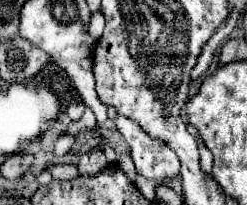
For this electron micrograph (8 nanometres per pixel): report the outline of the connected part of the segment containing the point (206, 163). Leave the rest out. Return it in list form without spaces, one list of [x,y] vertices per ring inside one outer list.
[[[196,135],[196,141],[198,143],[198,149],[200,154],[200,167],[205,174],[211,175],[213,167],[212,153],[205,147],[203,141],[199,135]]]

